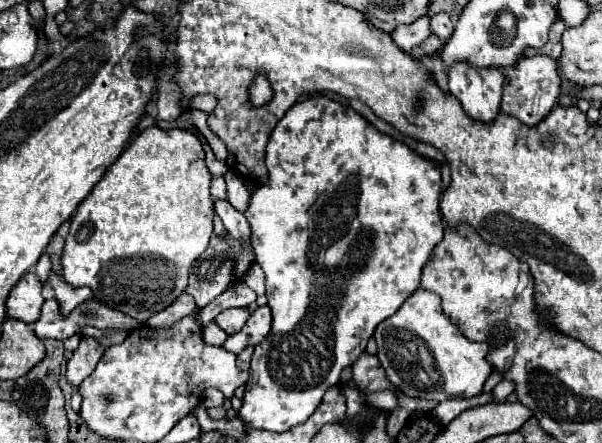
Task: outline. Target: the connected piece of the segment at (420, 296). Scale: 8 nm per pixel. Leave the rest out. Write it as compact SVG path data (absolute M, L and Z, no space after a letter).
M417 289L405 303L399 307L399 311L391 317L387 317L381 325L375 329L375 341L379 347L379 361L387 373L387 379L391 385L401 389L409 397L419 399L431 399L431 401L445 401L445 399L471 399L481 395L485 381L489 379L493 365L487 361L489 345L487 343L475 343L469 341L459 329L457 323L453 323L441 309L441 297L431 291Z

